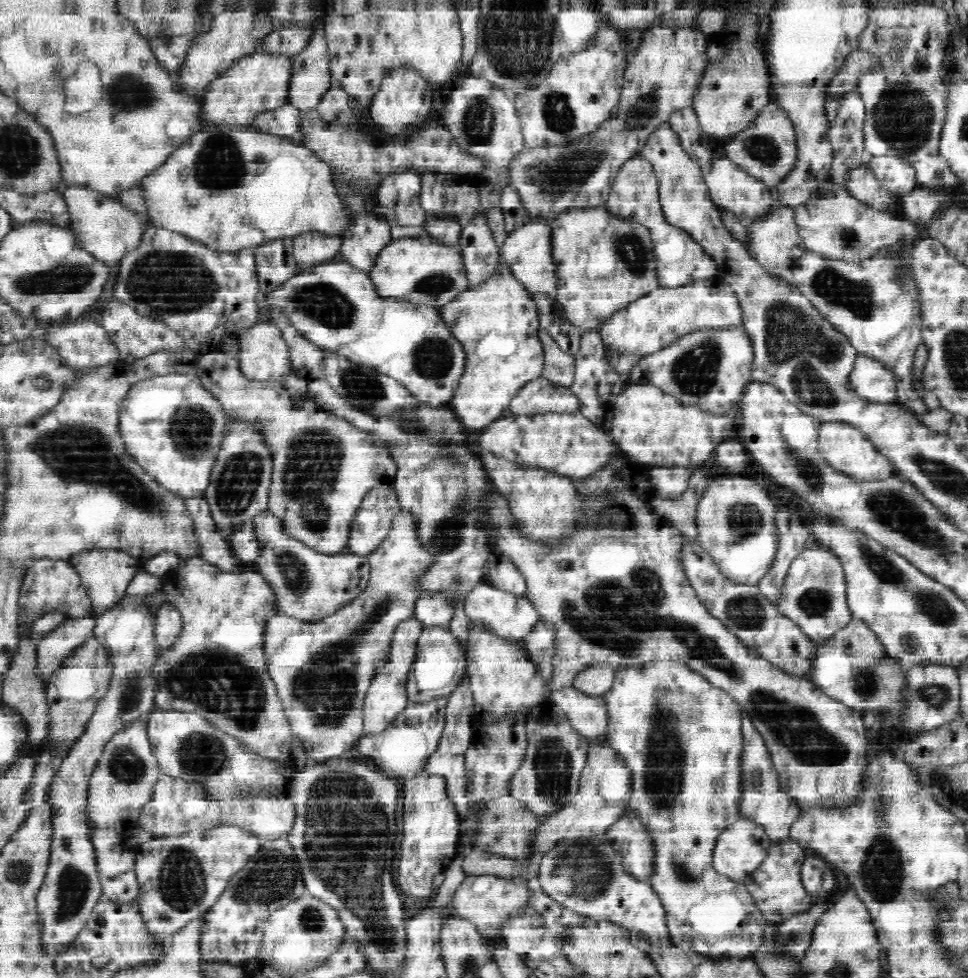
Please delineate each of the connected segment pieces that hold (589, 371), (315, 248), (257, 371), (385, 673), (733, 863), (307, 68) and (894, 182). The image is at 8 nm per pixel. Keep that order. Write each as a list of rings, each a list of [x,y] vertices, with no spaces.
[[[590,329],[582,336],[579,351],[575,355],[574,379],[570,388],[574,394],[582,399],[581,413],[608,431],[608,420],[616,402],[615,398],[620,392],[623,392],[627,382],[623,376],[608,365],[605,359],[606,350],[606,343],[598,330]]]
[[[304,233],[293,237],[293,257],[298,270],[306,270],[331,261],[341,249],[342,240],[320,233]]]
[[[258,320],[240,333],[243,344],[241,372],[248,379],[278,381],[278,374],[288,368],[288,348],[281,331],[270,320]]]
[[[415,616],[399,624],[399,628],[395,632],[394,641],[392,641],[390,660],[375,676],[375,680],[369,686],[363,704],[364,720],[362,737],[364,735],[374,736],[384,732],[384,730],[393,725],[398,714],[407,709],[410,702],[407,689],[408,677],[411,673],[412,665],[416,660],[417,642],[424,625],[425,624]]]
[[[741,816],[737,822],[730,823],[716,840],[712,850],[713,868],[732,881],[741,881],[764,861],[770,842],[772,840],[765,829],[754,818]]]
[[[322,20],[316,21],[316,33],[308,46],[295,54],[295,74],[291,78],[289,103],[301,111],[318,107],[334,80],[329,67]]]
[[[896,155],[871,156],[870,167],[880,179],[880,184],[895,196],[899,196],[900,192],[903,194],[918,186],[915,166],[907,159]]]

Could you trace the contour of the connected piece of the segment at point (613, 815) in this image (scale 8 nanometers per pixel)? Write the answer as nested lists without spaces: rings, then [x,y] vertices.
[[[589,745],[586,766],[581,774],[578,793],[554,814],[539,820],[528,846],[537,855],[550,853],[558,844],[593,841],[629,810],[631,774],[616,751],[606,745]]]

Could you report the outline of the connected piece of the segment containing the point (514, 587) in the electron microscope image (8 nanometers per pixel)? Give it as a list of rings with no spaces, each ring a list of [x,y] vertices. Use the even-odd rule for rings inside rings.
[[[490,552],[483,569],[483,581],[496,586],[501,591],[508,591],[520,597],[527,591],[524,575],[511,559],[498,552]]]

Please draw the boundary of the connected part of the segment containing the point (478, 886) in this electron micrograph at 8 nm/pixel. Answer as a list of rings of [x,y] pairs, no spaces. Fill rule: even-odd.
[[[468,874],[459,883],[460,886],[456,886],[448,900],[449,906],[460,916],[475,922],[480,928],[480,933],[492,941],[500,938],[498,926],[508,918],[512,910],[518,910],[528,896],[527,882],[524,879],[500,878],[492,874]]]

